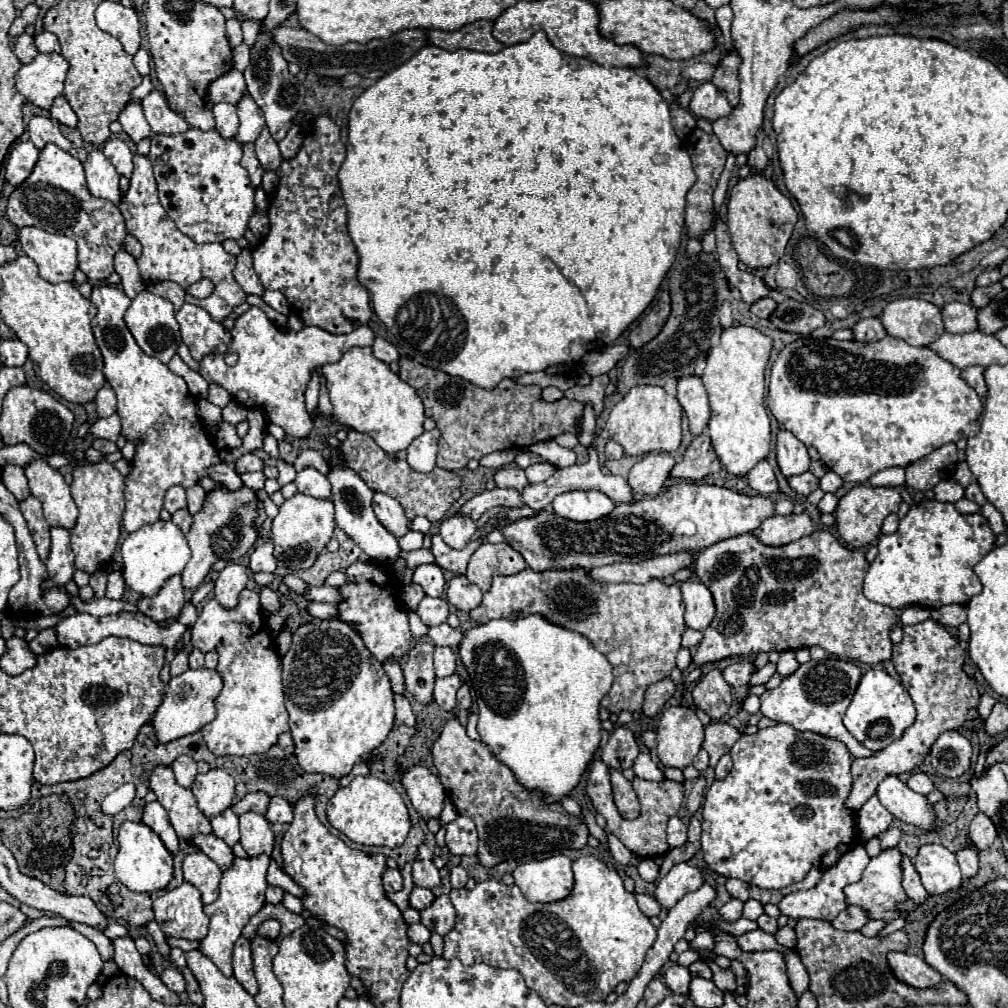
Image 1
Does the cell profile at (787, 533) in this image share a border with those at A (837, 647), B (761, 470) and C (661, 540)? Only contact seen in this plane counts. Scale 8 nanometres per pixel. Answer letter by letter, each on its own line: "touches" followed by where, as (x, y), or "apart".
A: touches (781, 545)
B: apart
C: touches (762, 521)

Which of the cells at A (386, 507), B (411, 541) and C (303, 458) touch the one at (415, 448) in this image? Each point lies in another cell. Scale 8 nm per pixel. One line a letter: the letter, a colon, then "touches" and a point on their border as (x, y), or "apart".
A: apart
B: apart
C: apart

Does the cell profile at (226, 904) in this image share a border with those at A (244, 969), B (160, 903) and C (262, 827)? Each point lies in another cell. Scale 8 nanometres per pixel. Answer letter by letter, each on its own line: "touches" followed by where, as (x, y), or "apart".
A: touches (232, 953)
B: touches (209, 922)
C: touches (259, 854)

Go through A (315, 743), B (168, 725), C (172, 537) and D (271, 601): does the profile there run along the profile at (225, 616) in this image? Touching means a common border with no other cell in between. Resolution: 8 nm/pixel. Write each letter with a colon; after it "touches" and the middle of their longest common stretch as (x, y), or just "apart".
A: touches (283, 694)
B: touches (214, 699)
C: apart
D: touches (261, 603)

